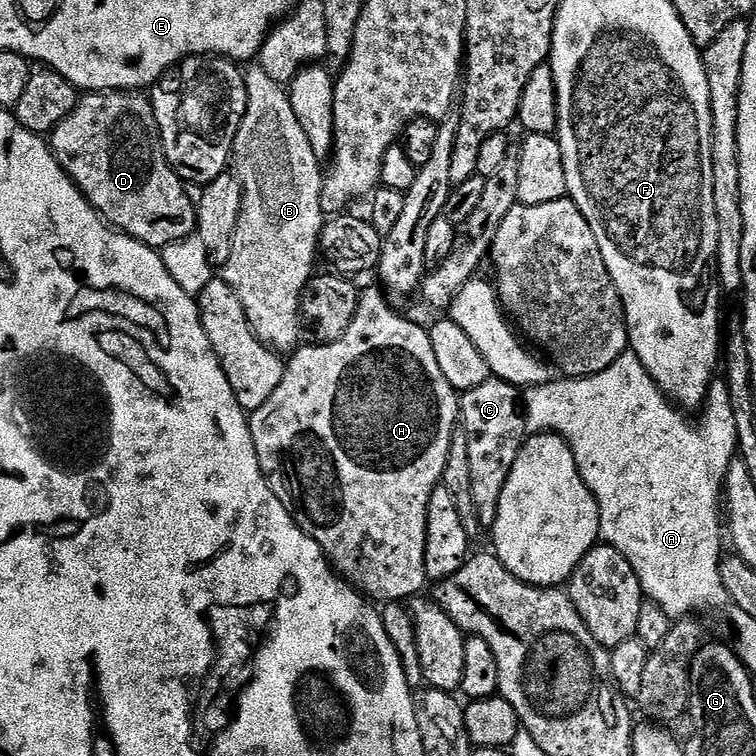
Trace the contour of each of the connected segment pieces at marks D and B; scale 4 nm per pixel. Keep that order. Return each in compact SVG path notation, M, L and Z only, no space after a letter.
M113 90L81 95L72 113L62 118L51 132L50 147L62 170L78 185L93 210L117 232L125 232L146 246L163 250L197 231L197 205L188 197L185 181L166 158L152 101L143 91Z
M259 66L249 67L252 69L247 69L244 72L244 81L246 82L246 98L248 99L248 105L246 106L246 114L242 118L242 126L238 126L238 134L234 138L234 142L232 145L236 148L237 160L239 161L240 170L244 172L244 220L240 220L240 234L235 235L236 237L236 252L232 252L232 264L227 263L228 266L228 276L229 279L227 283L233 290L236 291L236 297L238 298L238 302L242 302L242 310L246 314L246 318L248 319L248 325L252 328L252 333L261 340L263 344L267 344L269 348L275 350L280 354L288 354L293 351L301 343L302 333L300 331L300 302L304 295L305 288L308 287L309 280L312 279L314 275L314 269L312 267L316 264L316 256L318 260L318 253L320 252L320 235L322 234L322 230L324 229L326 223L326 217L324 211L322 210L322 190L324 189L324 177L325 173L322 171L322 162L319 158L314 154L314 149L310 146L310 138L306 138L306 130L302 130L301 124L298 122L298 117L294 115L294 106L290 106L290 102L288 101L288 94L285 88L285 85L279 84L278 82L274 82L274 78L268 77L266 75L266 70L262 70Z

